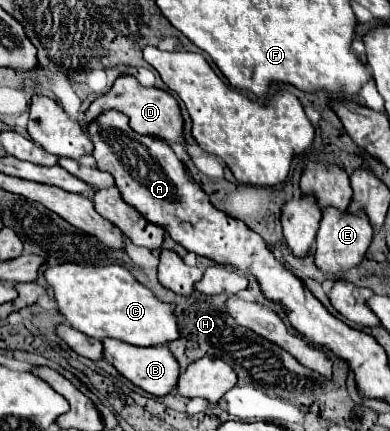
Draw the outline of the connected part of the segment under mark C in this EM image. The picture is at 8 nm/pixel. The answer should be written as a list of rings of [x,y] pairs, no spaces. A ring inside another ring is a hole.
[[[59,264],[45,270],[45,280],[53,288],[67,324],[91,338],[117,338],[133,346],[161,346],[181,336],[175,306],[161,302],[125,266]]]

